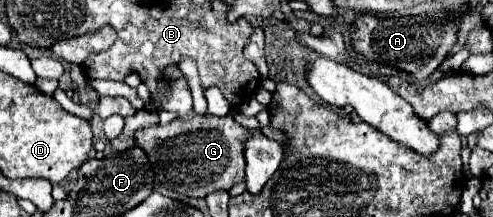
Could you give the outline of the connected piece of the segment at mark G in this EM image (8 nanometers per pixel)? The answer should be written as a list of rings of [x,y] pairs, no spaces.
[[[191,112],[169,124],[155,124],[135,132],[135,146],[145,150],[155,178],[161,186],[171,188],[187,198],[205,198],[211,192],[231,190],[245,180],[243,144],[247,128],[237,124],[233,116],[213,116]]]

